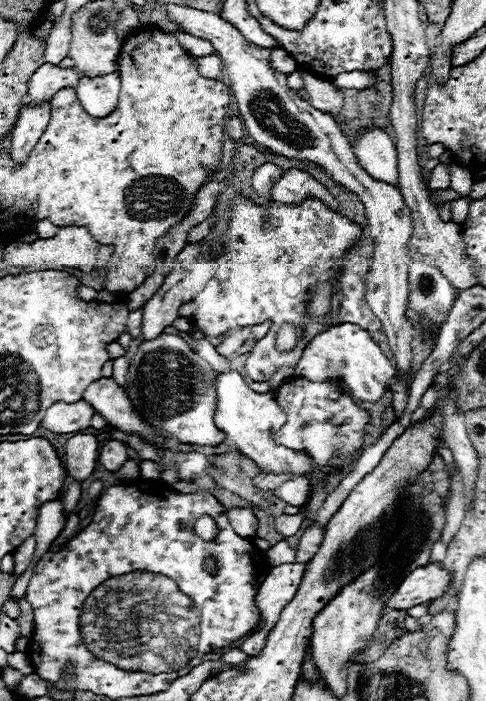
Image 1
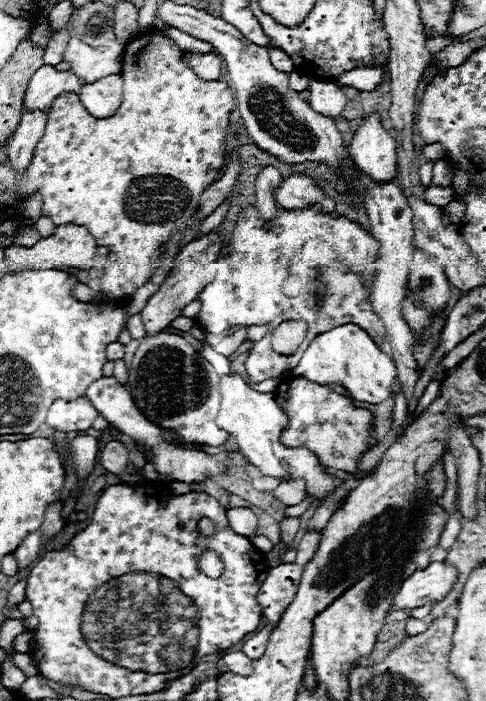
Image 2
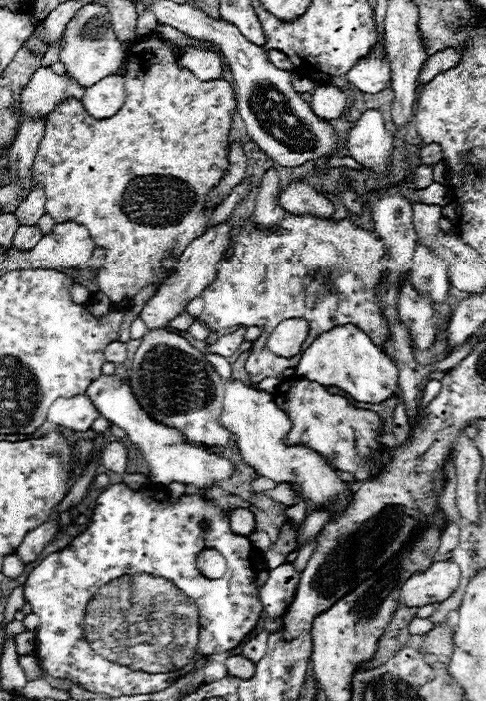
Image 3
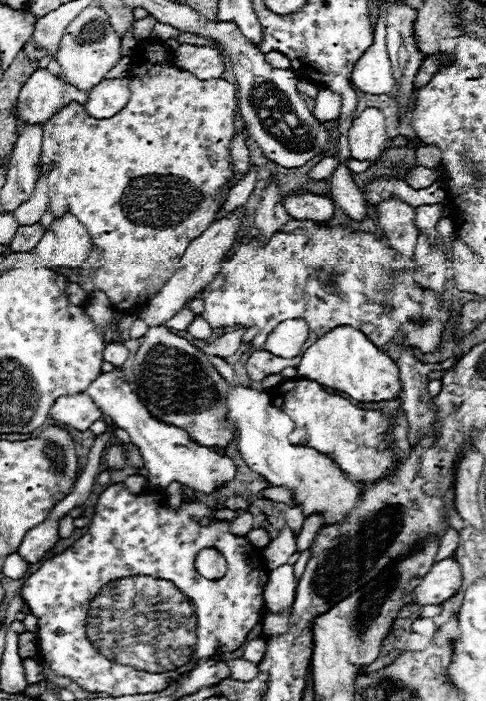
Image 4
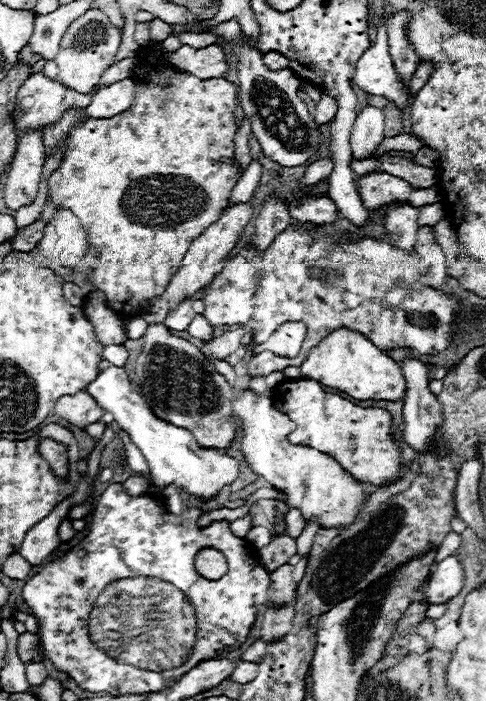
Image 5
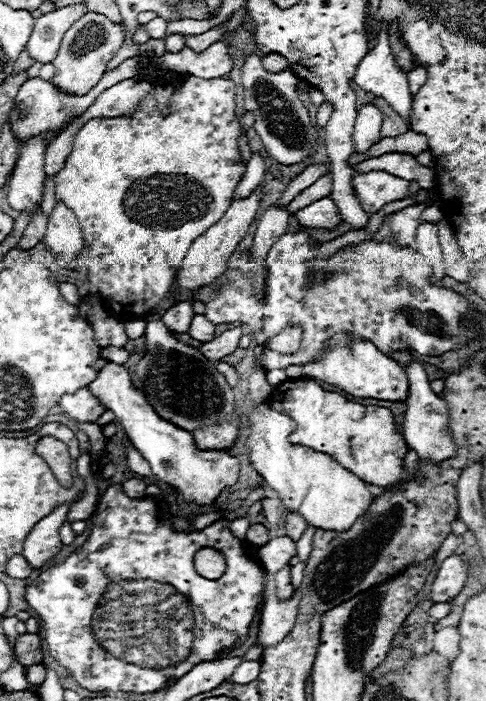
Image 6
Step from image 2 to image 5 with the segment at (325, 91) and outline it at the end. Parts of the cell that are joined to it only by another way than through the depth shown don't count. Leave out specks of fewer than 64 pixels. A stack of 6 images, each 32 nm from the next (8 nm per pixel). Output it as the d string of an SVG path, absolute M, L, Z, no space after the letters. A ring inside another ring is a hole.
M322 94L322 100L320 100L320 102L318 102L318 106L316 106L314 120L322 126L322 124L330 122L334 114L336 114L336 100L334 100L334 98L330 98L330 96L326 96L326 94Z

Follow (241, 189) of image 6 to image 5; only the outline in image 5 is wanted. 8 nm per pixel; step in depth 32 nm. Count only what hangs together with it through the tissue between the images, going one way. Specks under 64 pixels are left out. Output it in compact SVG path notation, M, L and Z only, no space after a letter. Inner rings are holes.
M252 160L248 164L248 168L244 170L242 178L238 180L236 188L232 190L232 196L230 196L230 206L240 202L240 200L250 200L250 196L254 194L254 190L258 188L260 184L260 176L262 176L262 164L260 160Z

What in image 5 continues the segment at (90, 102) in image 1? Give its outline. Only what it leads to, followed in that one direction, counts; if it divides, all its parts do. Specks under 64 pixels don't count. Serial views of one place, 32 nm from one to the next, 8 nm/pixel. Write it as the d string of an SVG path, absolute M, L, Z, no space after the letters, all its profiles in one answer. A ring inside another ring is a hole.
M120 80L108 88L102 88L92 104L86 108L86 118L112 118L124 110L128 110L134 102L136 96L136 86L134 80Z

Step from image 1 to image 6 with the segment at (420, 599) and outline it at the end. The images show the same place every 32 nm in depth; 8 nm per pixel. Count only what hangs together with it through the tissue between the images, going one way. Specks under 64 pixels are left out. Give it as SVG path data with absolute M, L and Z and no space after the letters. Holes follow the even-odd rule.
M462 554L448 556L442 562L440 570L438 570L438 576L436 576L434 584L432 584L430 598L434 602L448 602L448 600L452 600L464 588L466 578L468 578L468 568L466 568L466 560L462 558Z

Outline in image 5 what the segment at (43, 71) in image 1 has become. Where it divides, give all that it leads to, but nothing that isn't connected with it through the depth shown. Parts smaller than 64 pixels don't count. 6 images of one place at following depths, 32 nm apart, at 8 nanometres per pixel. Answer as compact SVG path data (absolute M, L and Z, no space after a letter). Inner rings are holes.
M34 74L18 90L16 106L14 106L14 112L12 112L14 128L20 134L24 134L26 130L44 130L48 124L58 122L66 110L72 110L72 108L86 110L86 106L92 102L92 96L94 96L92 92L78 94L78 92L72 92L72 90L64 88L62 84L50 80L50 78L42 76L42 74Z

